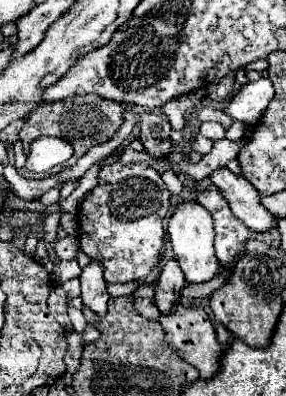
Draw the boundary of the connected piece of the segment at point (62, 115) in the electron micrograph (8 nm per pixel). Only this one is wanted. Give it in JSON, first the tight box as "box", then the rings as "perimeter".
{"box":[20,94,124,158],"perimeter":[[[84,94],[84,96],[70,96],[58,102],[50,102],[44,104],[42,108],[36,108],[26,120],[24,126],[20,128],[20,142],[24,146],[24,154],[30,154],[30,144],[38,138],[38,136],[56,136],[62,138],[66,142],[70,142],[74,146],[74,158],[84,156],[92,146],[96,144],[104,144],[114,136],[114,120],[124,120],[122,116],[122,104],[102,98],[102,96],[94,96],[94,94]]]}

